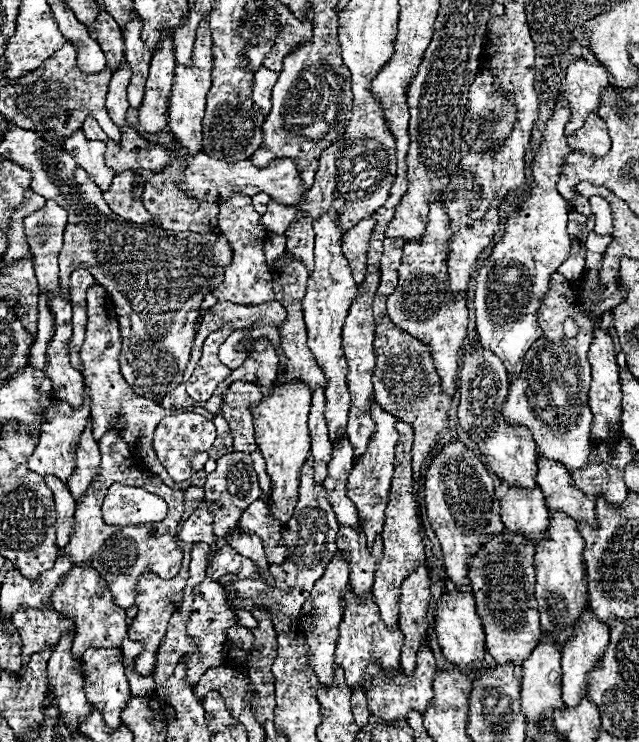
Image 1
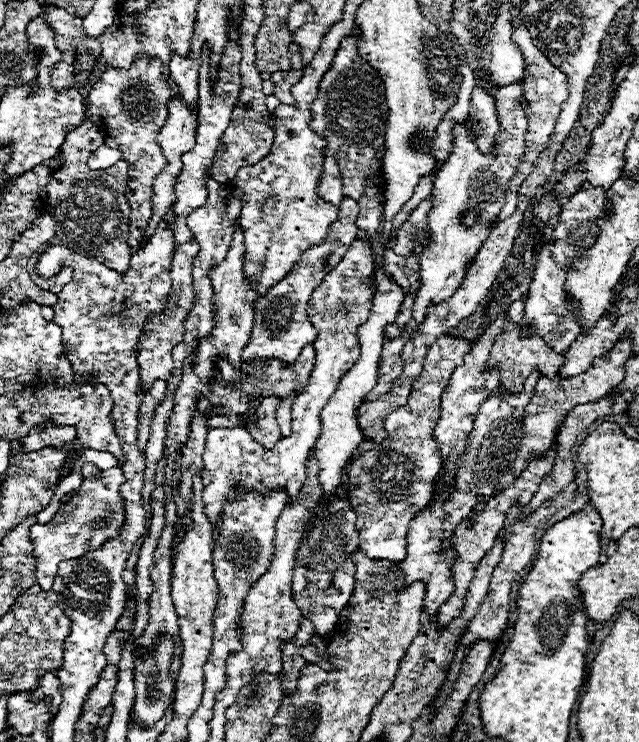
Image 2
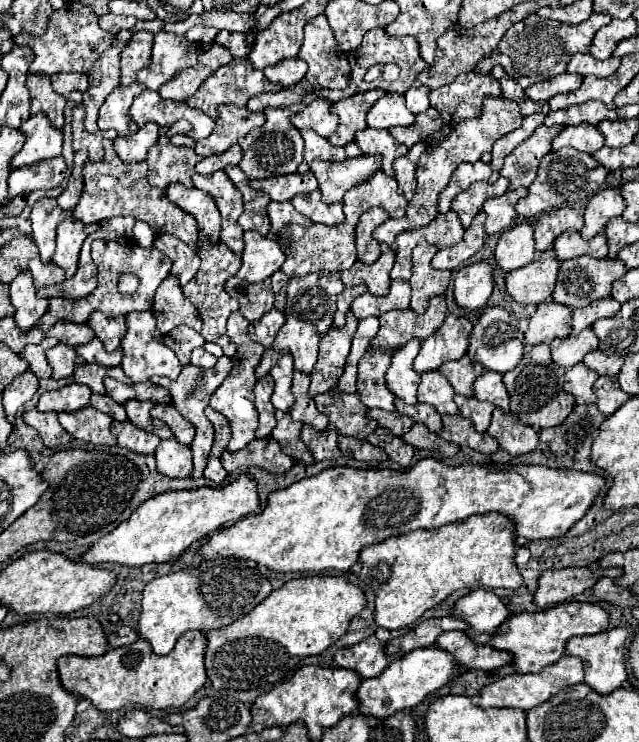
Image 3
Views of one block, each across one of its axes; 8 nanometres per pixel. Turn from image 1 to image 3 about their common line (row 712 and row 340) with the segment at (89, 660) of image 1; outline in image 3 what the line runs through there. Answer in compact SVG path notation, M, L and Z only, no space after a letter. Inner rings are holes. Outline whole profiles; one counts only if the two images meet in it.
M92 312L88 324L96 332L96 336L104 342L104 348L108 352L114 352L120 346L120 338L124 336L124 316L108 318L102 312Z

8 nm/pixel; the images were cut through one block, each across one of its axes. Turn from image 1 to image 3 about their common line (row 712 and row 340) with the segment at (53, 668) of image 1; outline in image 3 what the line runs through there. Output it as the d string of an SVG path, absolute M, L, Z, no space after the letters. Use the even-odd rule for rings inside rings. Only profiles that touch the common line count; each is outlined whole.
M56 322L48 334L50 338L58 338L60 342L76 348L80 344L86 344L88 340L94 338L92 334L92 328L88 324L74 324L74 322Z

